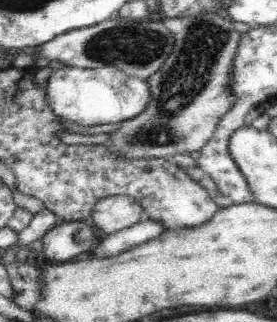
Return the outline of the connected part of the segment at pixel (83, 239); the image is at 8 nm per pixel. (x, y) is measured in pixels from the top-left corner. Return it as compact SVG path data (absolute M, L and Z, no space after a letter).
M84 220L59 221L42 239L44 249L41 258L58 262L70 261L80 253L93 251L98 241L91 222Z

